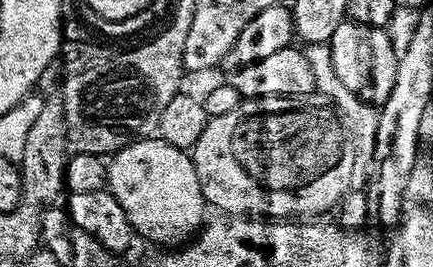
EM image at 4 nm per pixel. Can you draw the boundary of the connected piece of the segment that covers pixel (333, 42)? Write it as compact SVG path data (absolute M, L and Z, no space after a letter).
M347 19L340 23L340 27L336 27L336 31L332 31L332 39L328 43L332 67L340 78L340 83L344 83L348 91L374 107L381 106L382 102L388 99L396 83L399 50L394 49L394 41L388 34L386 29L361 25Z

